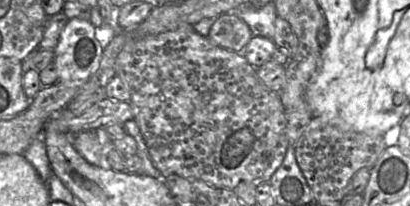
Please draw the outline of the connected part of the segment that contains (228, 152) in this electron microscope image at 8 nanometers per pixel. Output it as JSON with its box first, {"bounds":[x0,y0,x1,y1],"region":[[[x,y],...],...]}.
{"bounds":[115,22,288,190],"region":[[[181,22],[174,30],[141,40],[127,40],[116,58],[115,73],[129,88],[129,103],[133,109],[133,119],[144,138],[152,164],[160,172],[161,178],[177,175],[187,179],[202,180],[207,185],[218,189],[234,190],[243,181],[255,187],[269,183],[275,171],[282,164],[288,147],[288,139],[286,117],[279,92],[274,92],[263,84],[256,74],[256,68],[247,62],[242,53],[214,45],[207,37],[198,34],[193,25]]]}

